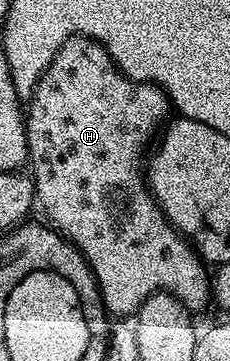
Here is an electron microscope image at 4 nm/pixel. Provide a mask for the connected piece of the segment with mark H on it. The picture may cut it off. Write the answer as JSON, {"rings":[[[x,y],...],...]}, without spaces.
{"rings":[[[78,36],[65,40],[61,44],[61,48],[53,56],[49,68],[45,68],[45,72],[39,77],[39,82],[31,91],[30,99],[25,106],[29,173],[35,184],[35,197],[38,205],[40,207],[43,205],[44,212],[52,218],[50,221],[54,223],[59,233],[70,238],[71,243],[87,257],[87,262],[91,266],[96,280],[99,281],[99,290],[103,293],[103,302],[112,315],[119,314],[115,316],[134,315],[142,306],[144,300],[156,292],[172,294],[174,298],[179,299],[192,312],[198,312],[206,302],[209,302],[213,294],[213,282],[209,277],[208,267],[203,259],[196,254],[194,246],[163,215],[163,209],[159,207],[159,203],[156,202],[155,196],[151,192],[151,187],[147,185],[145,155],[152,143],[156,141],[161,127],[168,121],[169,113],[167,114],[167,110],[169,111],[169,99],[161,87],[154,86],[152,82],[135,82],[133,79],[125,77],[115,67],[114,60],[102,44],[91,38],[80,38]]]}

